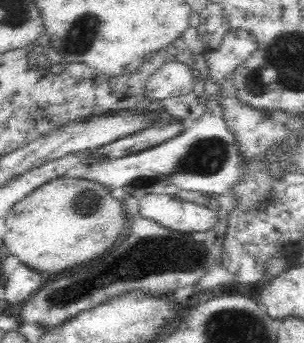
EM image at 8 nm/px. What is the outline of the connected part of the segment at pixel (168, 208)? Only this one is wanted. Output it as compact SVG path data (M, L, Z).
M166 193L149 194L139 198L138 209L135 211L141 218L156 222L161 228L173 232L205 232L215 223L215 212L201 204L173 200Z

